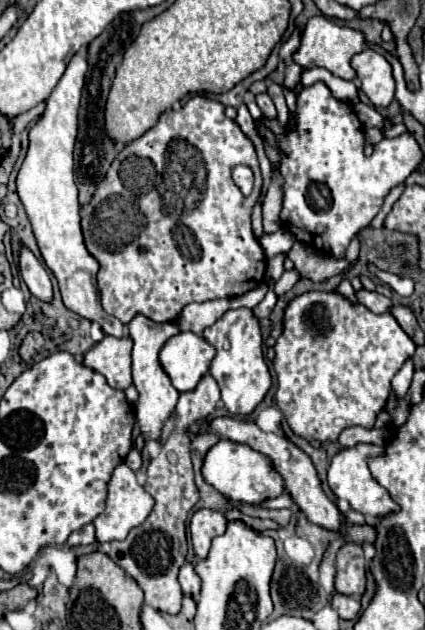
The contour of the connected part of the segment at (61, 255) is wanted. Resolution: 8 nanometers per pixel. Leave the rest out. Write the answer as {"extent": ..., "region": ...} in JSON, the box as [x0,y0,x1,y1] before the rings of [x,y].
{"extent":[16,50,126,338],"region":[[[80,50],[70,58],[64,76],[60,78],[54,92],[48,96],[44,114],[30,128],[30,144],[28,144],[26,158],[20,166],[16,184],[18,184],[18,196],[32,224],[40,254],[46,266],[52,270],[52,274],[58,280],[64,306],[82,318],[98,322],[104,334],[122,338],[126,336],[124,332],[126,326],[118,318],[104,312],[100,304],[100,294],[96,288],[98,260],[86,250],[86,244],[84,244],[84,236],[80,228],[78,190],[74,184],[72,150],[78,134],[78,104],[80,104],[82,86],[86,84],[87,70],[86,54],[84,50]]]}

